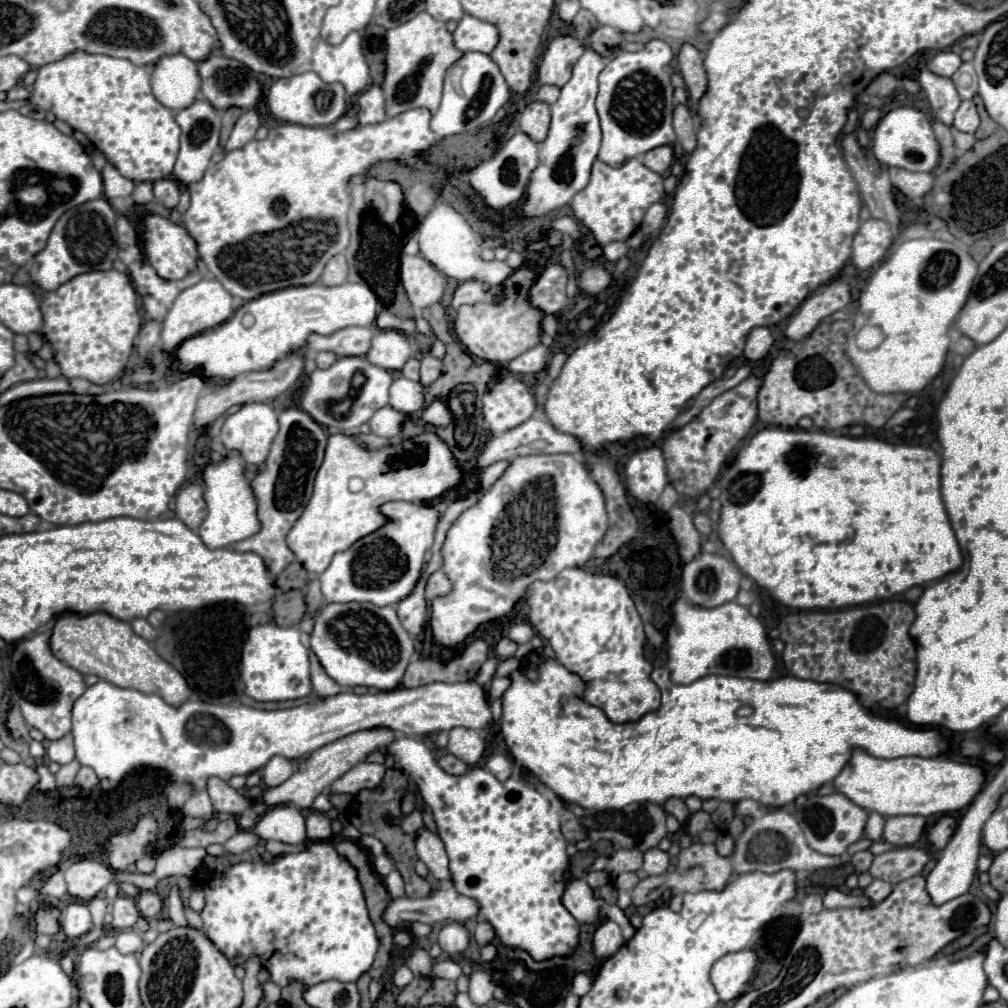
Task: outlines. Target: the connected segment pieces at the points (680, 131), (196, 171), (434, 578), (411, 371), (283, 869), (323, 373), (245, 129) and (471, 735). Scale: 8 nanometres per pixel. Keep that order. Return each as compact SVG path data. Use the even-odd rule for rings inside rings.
M678 106L674 110L674 130L682 150L686 154L692 154L696 150L696 122L688 106Z
M196 100L192 106L176 114L176 122L182 128L182 136L180 136L180 154L174 166L174 178L182 186L186 186L204 176L210 158L220 144L220 110L216 110L208 100Z
M442 570L434 572L428 578L428 586L426 586L426 598L434 600L436 596L446 596L452 590L452 582L448 580L448 576L444 576Z
M410 358L406 362L406 366L402 368L402 376L408 378L408 380L414 380L414 382L420 382L420 362L418 362L418 358Z
M328 840L308 842L302 852L274 856L266 864L238 862L204 886L204 898L206 904L200 912L204 920L202 932L228 960L244 964L248 956L256 956L270 972L270 980L280 988L292 982L302 982L304 986L324 980L356 982L368 972L378 952L378 936L366 910L358 870Z
M338 358L330 368L308 374L306 382L298 388L298 406L300 410L308 412L312 420L316 420L320 426L326 428L338 428L338 430L356 430L364 422L372 418L376 410L388 404L388 390L392 386L392 374L380 366L370 364L366 358ZM356 372L362 372L366 376L364 384L356 390L352 388L352 376Z
M254 108L250 110L244 110L242 116L236 120L234 124L234 130L226 142L226 150L236 150L236 148L242 148L246 142L250 142L256 134L260 126L260 118L258 118L258 112Z
M452 728L450 730L450 742L448 742L446 750L452 752L456 758L464 760L468 766L474 766L482 760L486 744L476 730Z

